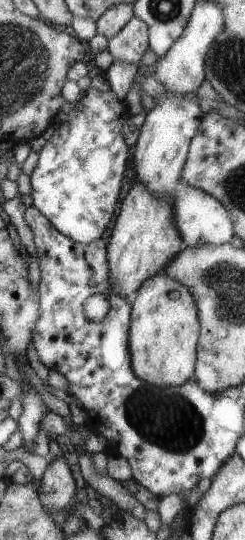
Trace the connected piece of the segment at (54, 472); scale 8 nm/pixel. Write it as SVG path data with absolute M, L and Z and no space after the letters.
M64 457L48 462L38 492L44 510L54 508L56 512L64 510L81 494L76 488L72 470Z

